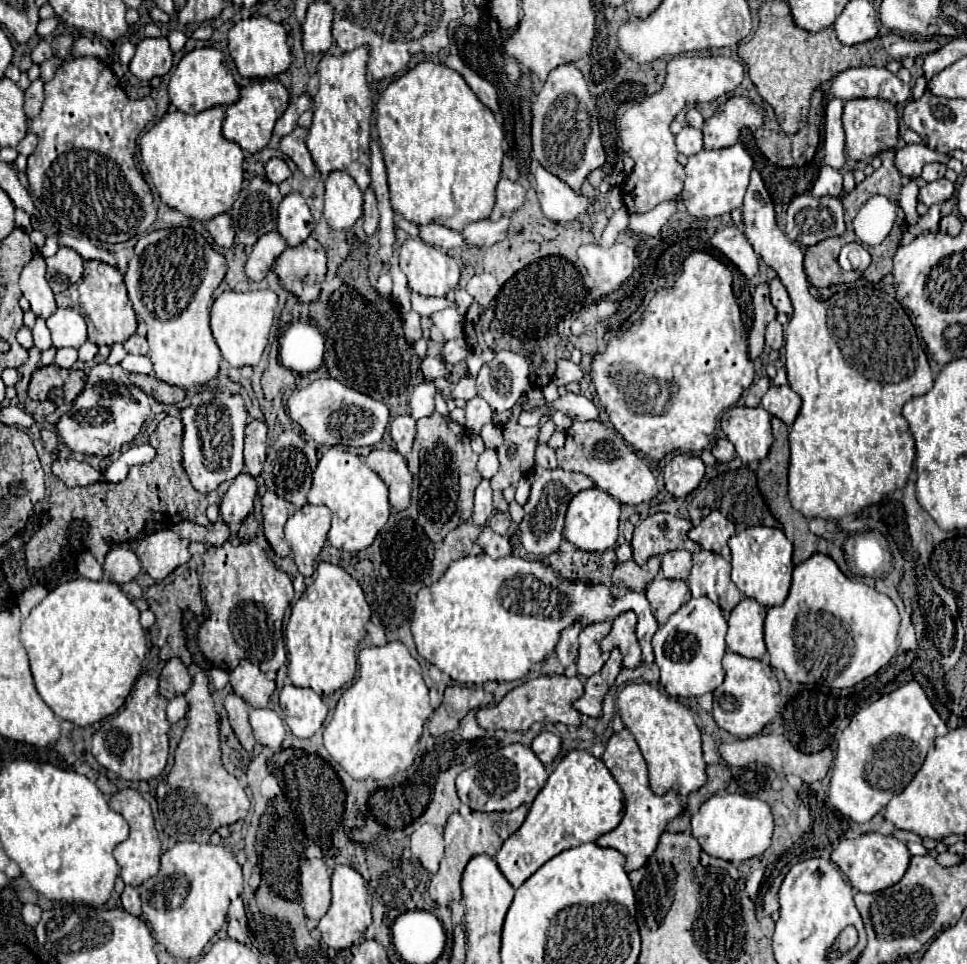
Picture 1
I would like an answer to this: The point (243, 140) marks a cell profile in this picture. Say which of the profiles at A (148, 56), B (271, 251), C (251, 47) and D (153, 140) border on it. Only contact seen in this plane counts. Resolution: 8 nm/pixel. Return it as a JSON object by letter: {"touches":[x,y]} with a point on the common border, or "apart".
{"A":"apart","B":"apart","C":{"touches":[265,78]},"D":{"touches":[229,139]}}

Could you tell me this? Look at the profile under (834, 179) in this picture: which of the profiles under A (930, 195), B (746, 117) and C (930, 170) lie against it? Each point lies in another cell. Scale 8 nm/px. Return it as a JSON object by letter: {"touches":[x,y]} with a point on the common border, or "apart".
{"A":"apart","B":"apart","C":"apart"}

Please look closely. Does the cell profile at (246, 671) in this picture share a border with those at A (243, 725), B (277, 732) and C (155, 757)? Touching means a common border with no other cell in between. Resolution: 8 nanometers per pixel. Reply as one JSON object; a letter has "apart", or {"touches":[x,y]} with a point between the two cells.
{"A":{"touches":[243,699]},"B":{"touches":[261,707]},"C":"apart"}

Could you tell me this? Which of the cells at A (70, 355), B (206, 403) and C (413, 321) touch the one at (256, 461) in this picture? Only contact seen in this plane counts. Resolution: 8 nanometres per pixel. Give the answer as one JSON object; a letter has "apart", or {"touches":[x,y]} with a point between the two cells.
{"A":"apart","B":{"touches":[242,449]},"C":"apart"}

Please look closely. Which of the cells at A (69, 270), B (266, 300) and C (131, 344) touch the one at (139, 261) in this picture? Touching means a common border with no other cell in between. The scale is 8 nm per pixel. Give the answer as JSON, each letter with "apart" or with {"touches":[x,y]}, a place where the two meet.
{"A":"apart","B":{"touches":[211,331]},"C":{"touches":[148,345]}}

